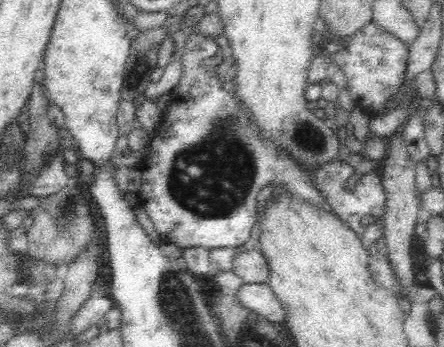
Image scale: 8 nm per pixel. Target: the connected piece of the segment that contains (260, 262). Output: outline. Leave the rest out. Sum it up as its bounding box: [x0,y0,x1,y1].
[231,250,270,284]

